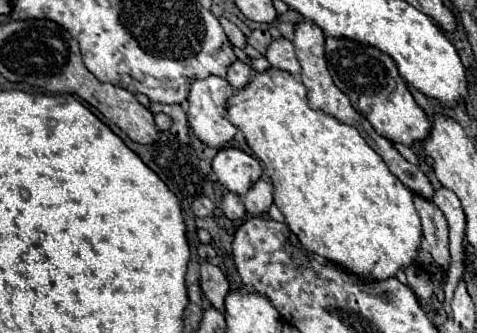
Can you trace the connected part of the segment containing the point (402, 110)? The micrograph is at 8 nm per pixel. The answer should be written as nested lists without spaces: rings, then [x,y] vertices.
[[[327,39],[325,59],[335,85],[351,99],[351,105],[363,117],[367,117],[379,135],[403,145],[423,141],[429,135],[431,121],[415,103],[393,59],[387,53],[353,39]]]

